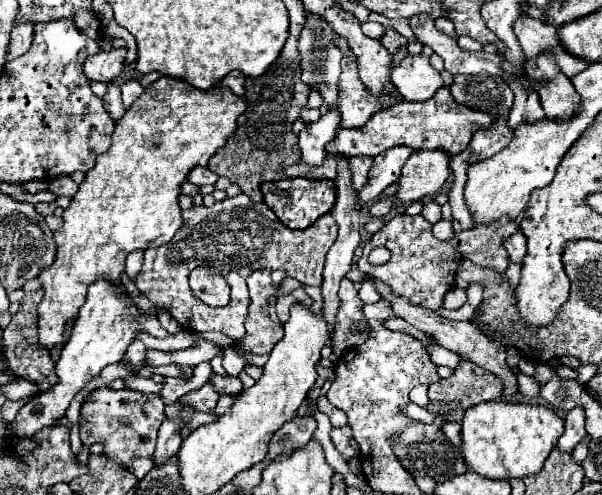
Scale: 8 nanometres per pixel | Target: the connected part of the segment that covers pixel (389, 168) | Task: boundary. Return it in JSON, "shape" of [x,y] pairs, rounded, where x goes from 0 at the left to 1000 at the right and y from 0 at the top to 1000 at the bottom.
{"shape":[[[661,293],[651,297],[638,309],[631,309],[621,321],[621,341],[615,345],[615,366],[608,370],[608,382],[595,386],[598,390],[598,414],[611,414],[618,410],[641,378],[648,378],[654,366],[661,366],[661,349],[664,337],[671,333],[671,325],[688,309],[684,297],[674,293]]]}

